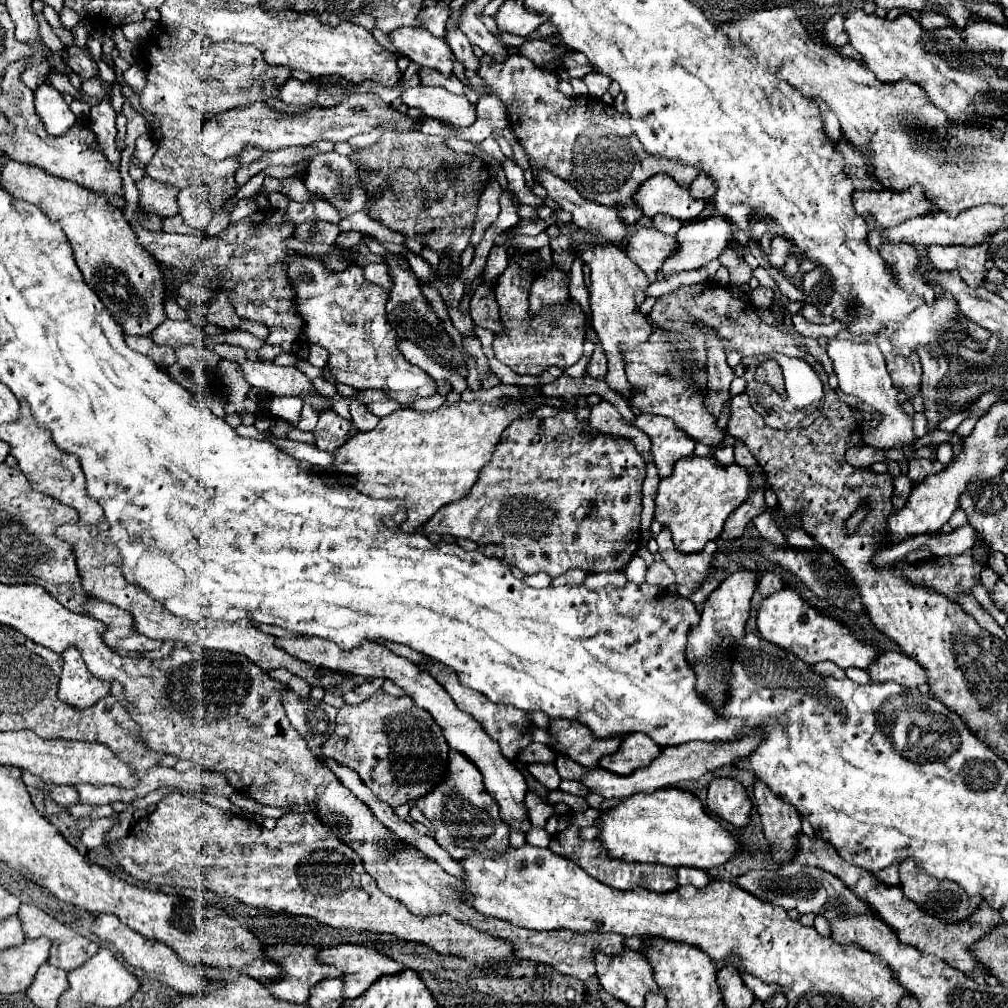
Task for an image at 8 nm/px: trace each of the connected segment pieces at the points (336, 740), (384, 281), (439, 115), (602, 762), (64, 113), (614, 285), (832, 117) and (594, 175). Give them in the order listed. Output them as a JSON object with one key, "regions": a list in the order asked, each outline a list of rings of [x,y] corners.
{"regions":[[[[379,689],[359,705],[343,705],[337,729],[323,745],[323,755],[353,769],[363,783],[393,809],[427,795],[447,773],[449,745],[431,715],[413,705],[413,699],[391,697]]],[[[367,265],[363,269],[363,275],[367,281],[385,287],[389,291],[389,287],[393,287],[393,279],[389,279],[389,271],[385,271],[385,265]]],[[[425,85],[411,87],[405,89],[401,101],[407,107],[421,109],[423,115],[445,121],[453,127],[469,127],[477,119],[475,105],[469,103],[465,95],[449,93],[443,87],[425,87]]],[[[629,733],[621,737],[615,753],[599,759],[599,767],[605,767],[615,775],[631,775],[633,771],[647,767],[659,753],[661,749],[653,739],[643,733]]],[[[41,85],[35,91],[35,109],[51,135],[61,135],[75,123],[75,115],[63,101],[63,95],[51,85]]],[[[569,227],[569,231],[571,231],[573,241],[579,243],[575,247],[577,255],[591,269],[589,299],[591,299],[591,309],[593,309],[593,329],[595,329],[595,333],[605,349],[605,355],[609,359],[605,383],[621,397],[631,399],[633,389],[629,387],[629,381],[625,375],[625,361],[623,361],[623,353],[621,353],[619,345],[637,347],[639,343],[645,343],[649,339],[649,335],[653,333],[653,325],[639,309],[641,303],[645,301],[645,289],[649,287],[649,281],[647,281],[645,273],[619,247],[615,247],[615,245],[585,245],[589,241],[585,231],[581,231],[577,227]]],[[[818,102],[820,113],[828,129],[829,137],[837,141],[842,137],[842,131],[837,116],[829,109],[824,102]]],[[[511,55],[505,63],[481,63],[477,73],[507,105],[509,125],[529,155],[535,185],[539,185],[537,171],[547,169],[567,183],[573,183],[579,195],[589,201],[611,207],[621,203],[623,211],[619,211],[619,215],[629,225],[635,225],[643,213],[633,203],[633,191],[637,191],[645,179],[657,173],[667,173],[681,185],[687,185],[699,175],[695,167],[649,155],[645,147],[641,147],[637,135],[633,135],[629,113],[619,113],[615,107],[591,95],[569,97],[561,93],[559,77],[553,71],[537,67],[523,55]]]]}

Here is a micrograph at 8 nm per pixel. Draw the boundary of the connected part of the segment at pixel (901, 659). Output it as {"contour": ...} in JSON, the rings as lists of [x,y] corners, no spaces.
{"contour":[[[901,651],[881,653],[869,667],[871,681],[897,681],[905,687],[919,687],[925,681],[925,671]]]}

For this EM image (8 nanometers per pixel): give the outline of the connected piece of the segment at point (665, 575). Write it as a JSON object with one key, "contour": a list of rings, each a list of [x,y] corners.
{"contour":[[[655,561],[653,565],[649,565],[649,567],[647,567],[645,581],[647,581],[647,583],[651,583],[651,585],[667,587],[667,585],[675,583],[675,575],[673,575],[673,571],[671,571],[663,561]]]}

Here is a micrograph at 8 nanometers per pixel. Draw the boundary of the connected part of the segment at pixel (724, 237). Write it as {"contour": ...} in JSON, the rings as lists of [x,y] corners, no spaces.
{"contour":[[[713,215],[713,217],[707,217],[707,219],[699,219],[699,221],[691,221],[691,223],[685,223],[679,233],[677,233],[677,241],[679,241],[679,247],[675,251],[673,257],[669,257],[665,263],[663,263],[663,269],[659,273],[659,281],[667,279],[669,275],[675,275],[679,271],[691,271],[691,269],[699,269],[699,267],[705,267],[709,261],[717,259],[731,243],[735,243],[735,233],[733,233],[733,227],[731,223],[721,217],[721,215]]]}

